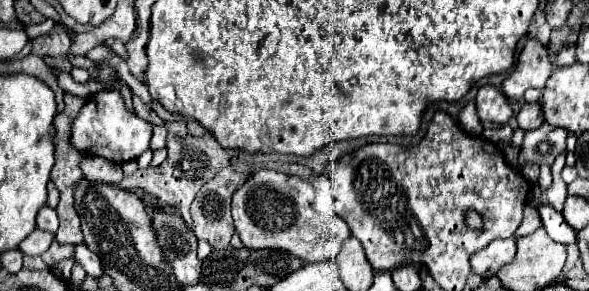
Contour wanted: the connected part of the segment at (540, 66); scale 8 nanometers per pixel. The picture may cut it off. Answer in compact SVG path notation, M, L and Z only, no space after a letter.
M529 39L519 55L513 73L503 81L501 93L509 101L521 101L527 89L543 89L551 75L551 63L547 57L547 47Z

